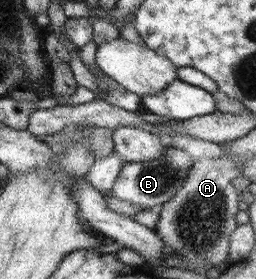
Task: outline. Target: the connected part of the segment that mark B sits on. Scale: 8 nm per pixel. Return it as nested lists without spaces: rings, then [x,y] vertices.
[[[169,145],[163,151],[163,156],[157,160],[124,162],[108,194],[142,206],[143,210],[150,210],[154,205],[163,205],[170,201],[178,193],[195,162],[195,159],[187,151]]]

